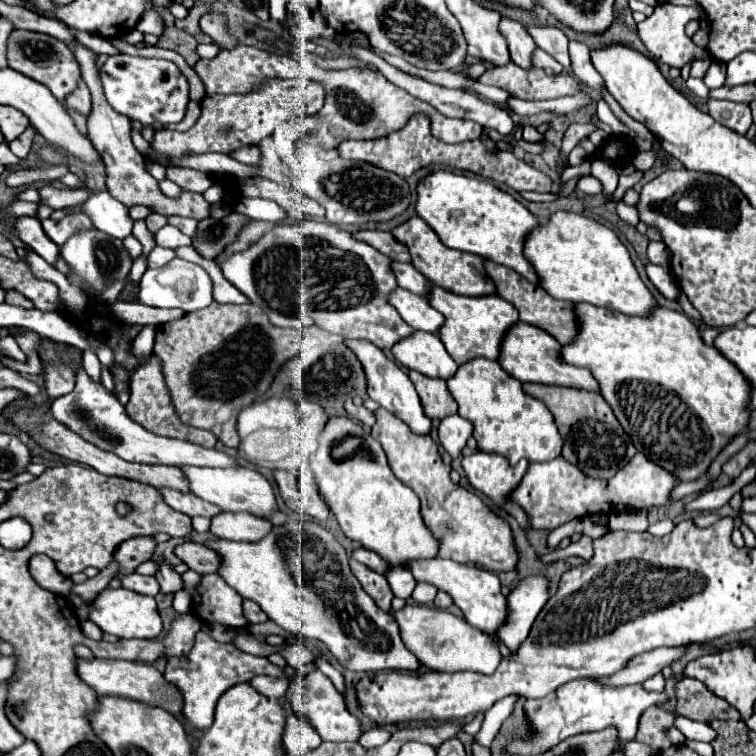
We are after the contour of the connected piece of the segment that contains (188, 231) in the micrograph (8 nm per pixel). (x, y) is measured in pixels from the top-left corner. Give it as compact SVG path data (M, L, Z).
M169 215L167 221L171 225L175 225L179 231L183 231L185 235L189 235L189 237L195 235L195 229L197 229L197 221L195 219L191 219L191 217L179 217L179 215Z

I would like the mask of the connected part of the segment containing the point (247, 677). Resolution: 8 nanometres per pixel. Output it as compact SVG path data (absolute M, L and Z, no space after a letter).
M199 631L195 637L193 649L187 655L167 657L167 667L165 667L163 675L169 683L175 683L179 687L179 691L183 693L183 699L185 699L183 715L191 721L191 725L197 729L207 729L213 723L213 711L215 711L217 699L229 687L243 683L243 681L251 681L257 675L283 677L283 671L281 671L281 667L269 663L265 657L245 653L231 643L217 643L207 633Z

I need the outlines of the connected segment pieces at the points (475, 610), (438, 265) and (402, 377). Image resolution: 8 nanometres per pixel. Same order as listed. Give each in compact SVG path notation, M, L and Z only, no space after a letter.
M441 557L411 563L409 569L417 581L427 581L435 585L437 589L447 591L453 597L455 605L463 611L463 617L467 619L469 625L487 633L497 633L501 625L507 621L509 603L507 603L507 597L499 591L499 577L493 571L451 563L449 559L441 559Z
M419 217L409 219L407 223L393 229L393 235L397 237L397 241L401 241L409 247L411 263L415 265L415 269L419 273L423 273L429 281L433 281L435 285L439 285L451 293L465 295L465 297L495 295L495 283L485 273L485 259L475 253L463 253L463 251L443 245L441 239L431 231L431 227L423 219L419 219Z
M345 339L343 343L357 355L357 359L363 365L363 371L365 371L365 377L367 377L367 395L373 401L377 401L381 407L385 407L387 411L391 411L395 417L399 417L401 421L405 421L415 433L419 433L419 435L429 433L431 431L431 421L425 417L423 407L419 403L419 397L417 397L417 391L415 391L411 379L407 377L407 373L403 373L397 367L395 361L387 359L385 353L377 345L369 343L365 339Z

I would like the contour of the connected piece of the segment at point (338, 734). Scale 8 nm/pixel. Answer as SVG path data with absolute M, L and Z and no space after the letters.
M311 671L305 679L297 681L293 685L293 711L297 715L305 715L309 717L311 725L317 729L317 733L321 735L323 741L357 741L361 737L361 727L359 727L359 719L349 715L349 711L345 709L343 703L343 695L333 687L331 679L325 677L321 671Z

